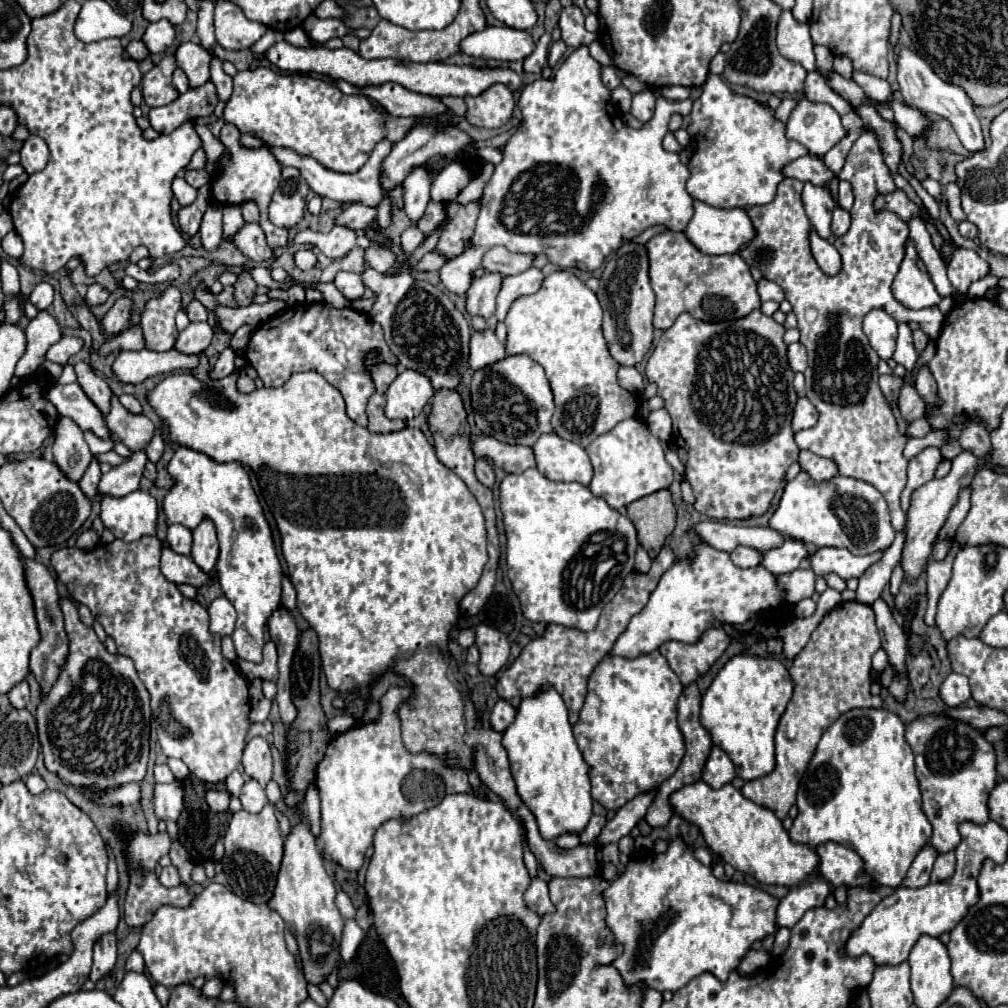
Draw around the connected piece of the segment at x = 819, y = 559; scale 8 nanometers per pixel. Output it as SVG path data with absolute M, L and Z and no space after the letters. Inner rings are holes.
M818 548L816 556L812 556L812 570L816 576L826 576L830 572L840 578L860 578L872 564L882 558L882 552L874 552L868 556L856 556L846 548Z

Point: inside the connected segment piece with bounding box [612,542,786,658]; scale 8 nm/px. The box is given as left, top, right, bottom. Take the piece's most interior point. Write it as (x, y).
(705, 590)

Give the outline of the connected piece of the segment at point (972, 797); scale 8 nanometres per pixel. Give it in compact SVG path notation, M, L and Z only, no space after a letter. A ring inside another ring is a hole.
M926 714L926 716L916 718L912 724L906 726L906 742L910 744L916 756L916 776L918 776L920 792L922 792L922 810L932 820L932 828L934 828L930 846L934 846L940 854L946 854L960 844L958 826L962 822L970 820L974 824L986 824L990 820L988 796L992 788L998 784L994 746L984 738L984 732L970 726L968 722L954 720L946 714Z

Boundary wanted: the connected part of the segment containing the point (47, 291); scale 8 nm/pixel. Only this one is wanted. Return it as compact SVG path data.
M40 282L36 284L36 288L30 294L30 302L38 308L38 310L46 310L54 300L54 288L48 282Z

